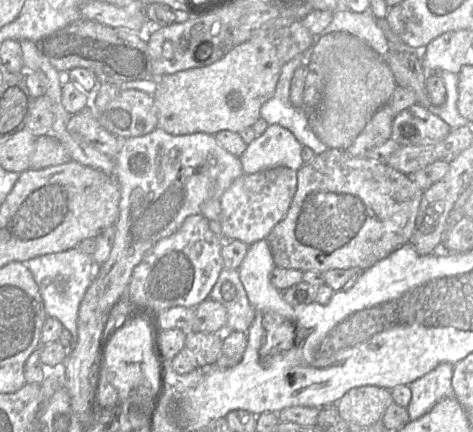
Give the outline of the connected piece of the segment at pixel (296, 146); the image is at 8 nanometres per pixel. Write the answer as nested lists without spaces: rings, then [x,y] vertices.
[[[272,124],[247,145],[239,160],[245,174],[280,166],[297,171],[304,164],[302,148],[303,145],[290,130]]]

